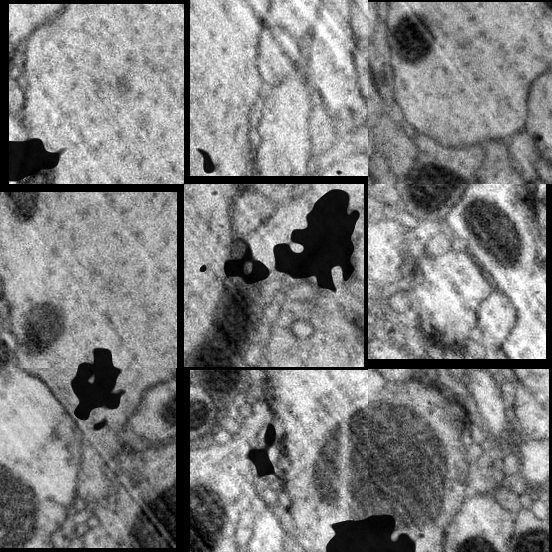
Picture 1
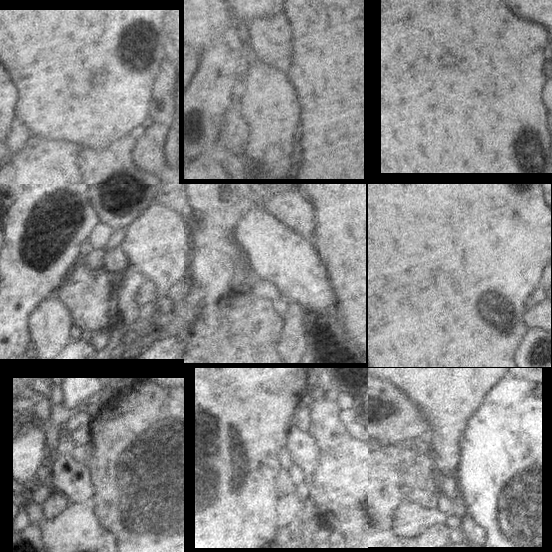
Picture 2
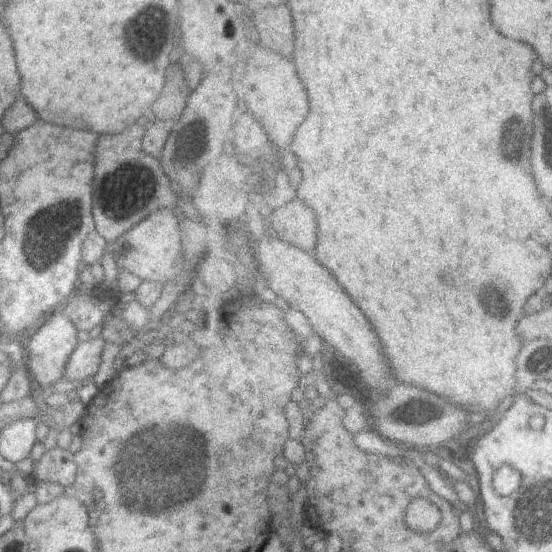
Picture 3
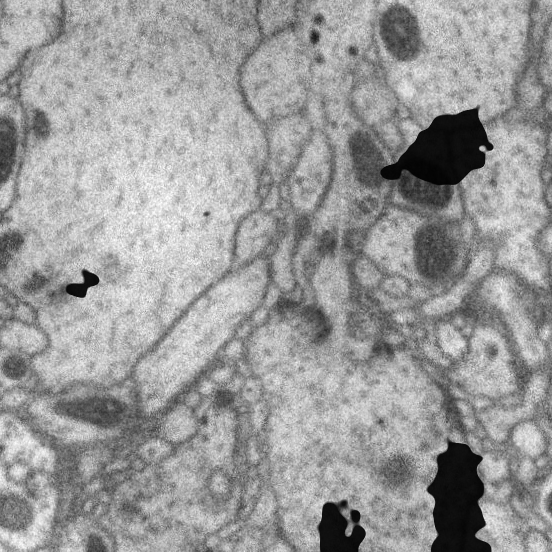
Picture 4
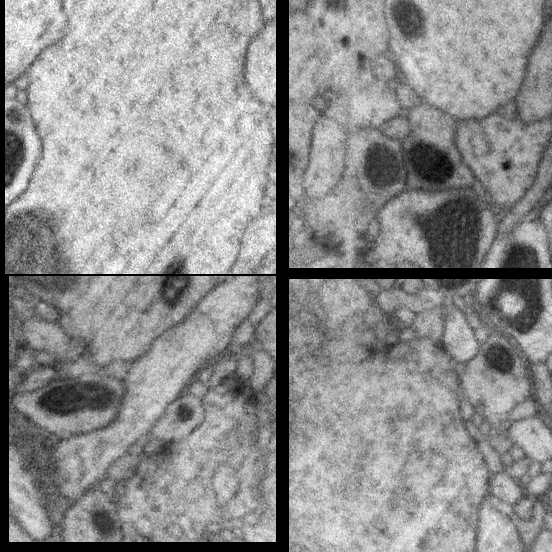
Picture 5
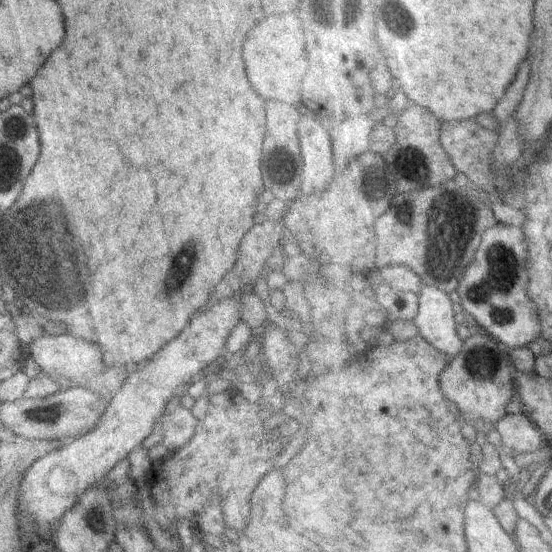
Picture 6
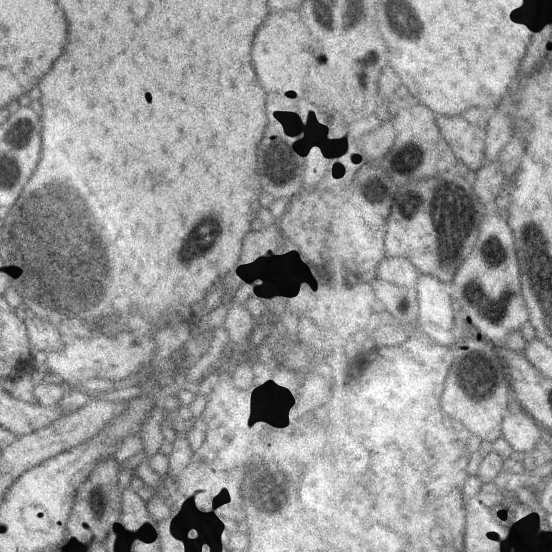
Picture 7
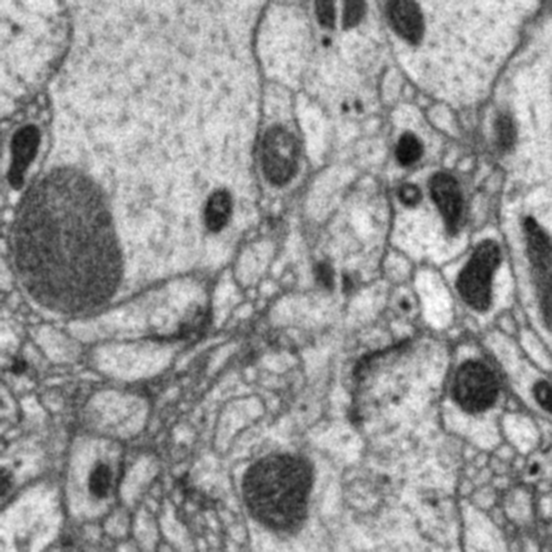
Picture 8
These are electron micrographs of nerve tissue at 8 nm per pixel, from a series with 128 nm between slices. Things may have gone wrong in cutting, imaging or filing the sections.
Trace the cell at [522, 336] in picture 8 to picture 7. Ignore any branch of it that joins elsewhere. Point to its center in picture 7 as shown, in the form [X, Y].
[548, 360]

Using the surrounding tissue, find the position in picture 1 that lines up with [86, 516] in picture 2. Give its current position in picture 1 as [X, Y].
[473, 506]

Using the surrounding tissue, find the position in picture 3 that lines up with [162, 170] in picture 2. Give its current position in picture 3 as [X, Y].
[167, 160]

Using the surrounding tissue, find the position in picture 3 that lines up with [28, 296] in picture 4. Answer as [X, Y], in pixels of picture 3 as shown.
[523, 296]

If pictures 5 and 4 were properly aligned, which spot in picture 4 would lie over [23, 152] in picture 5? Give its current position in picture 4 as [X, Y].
[19, 155]

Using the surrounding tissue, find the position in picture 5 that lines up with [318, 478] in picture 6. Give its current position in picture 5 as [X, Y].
[330, 480]

